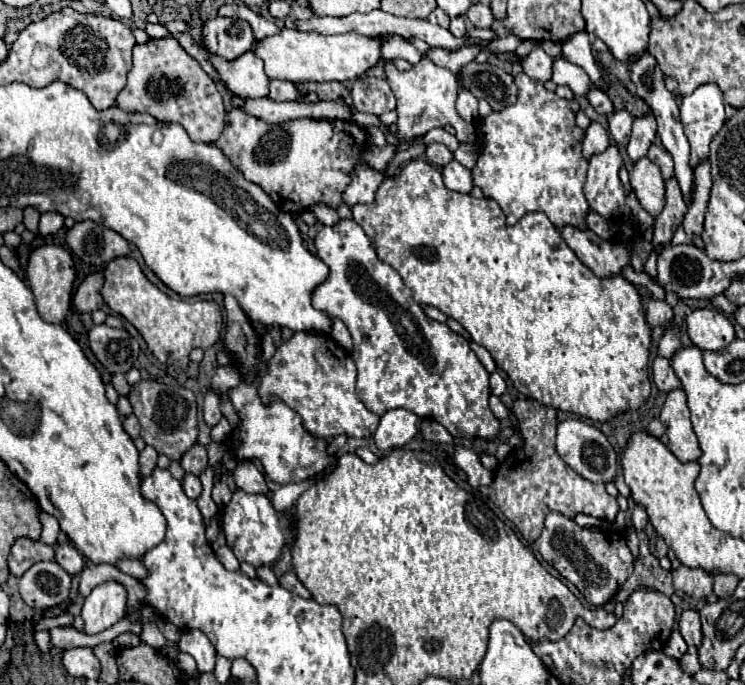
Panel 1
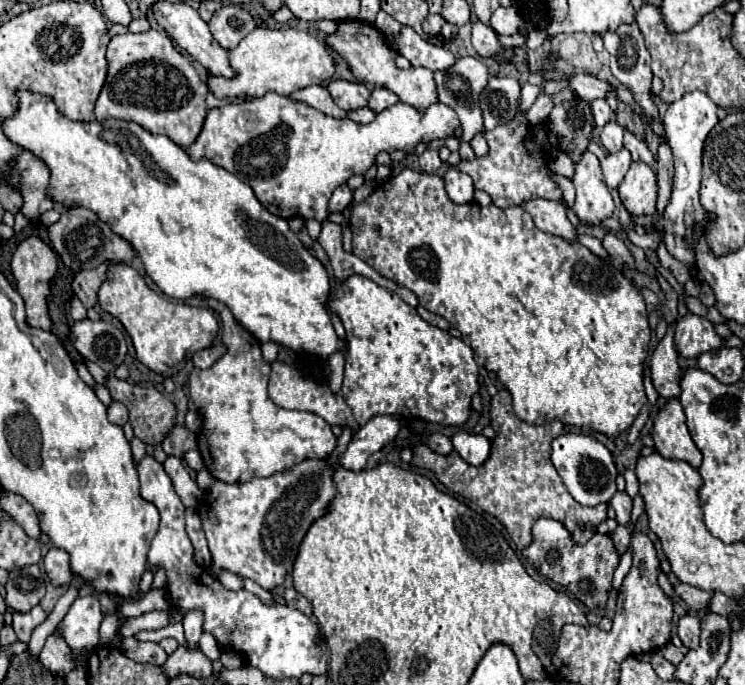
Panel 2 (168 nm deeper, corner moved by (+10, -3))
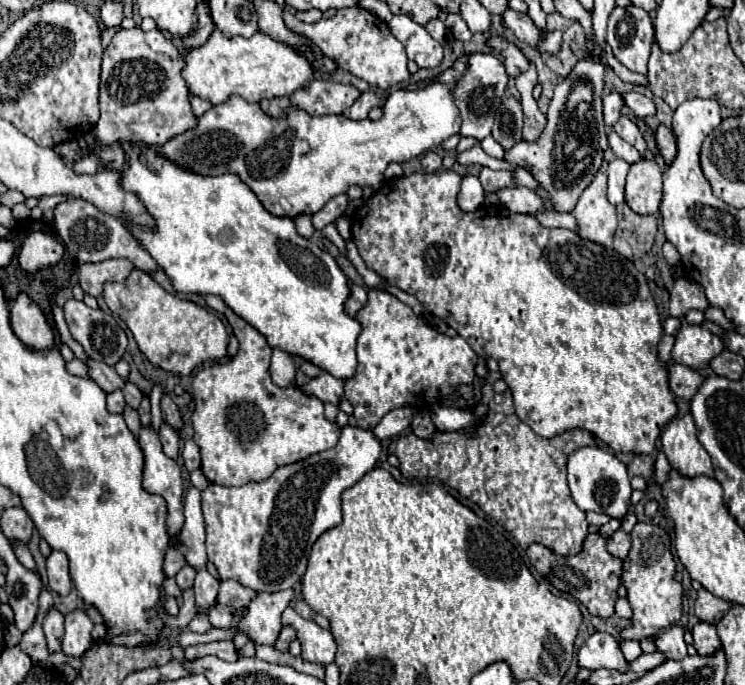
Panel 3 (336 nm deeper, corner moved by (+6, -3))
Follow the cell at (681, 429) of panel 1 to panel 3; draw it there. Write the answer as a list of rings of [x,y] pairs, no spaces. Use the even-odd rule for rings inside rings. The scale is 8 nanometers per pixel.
[[[687,413],[685,417],[673,419],[661,433],[663,453],[667,455],[669,463],[685,477],[697,477],[707,475],[713,477],[713,465],[703,449],[703,445],[697,441],[695,433],[695,421]]]

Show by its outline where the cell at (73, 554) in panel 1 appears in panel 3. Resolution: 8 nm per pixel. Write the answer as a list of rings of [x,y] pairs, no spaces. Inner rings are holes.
[[[51,551],[51,555],[47,557],[47,585],[59,595],[67,595],[73,589],[67,567],[67,555],[63,551]]]

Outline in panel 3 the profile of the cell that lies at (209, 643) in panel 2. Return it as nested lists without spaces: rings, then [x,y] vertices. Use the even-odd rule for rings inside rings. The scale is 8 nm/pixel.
[[[195,615],[195,619],[189,623],[189,629],[193,633],[207,633],[211,629],[211,623],[209,623],[207,615]]]

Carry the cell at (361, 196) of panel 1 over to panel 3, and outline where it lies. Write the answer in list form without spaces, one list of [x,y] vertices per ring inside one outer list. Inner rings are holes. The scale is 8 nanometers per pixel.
[[[341,193],[341,195],[337,195],[337,197],[333,197],[319,213],[315,213],[313,215],[313,227],[315,229],[323,229],[325,225],[329,225],[329,223],[333,223],[337,217],[341,217],[343,215],[343,211],[345,211],[345,207],[347,207],[347,203],[349,203],[349,199],[347,199],[347,195],[345,193]]]

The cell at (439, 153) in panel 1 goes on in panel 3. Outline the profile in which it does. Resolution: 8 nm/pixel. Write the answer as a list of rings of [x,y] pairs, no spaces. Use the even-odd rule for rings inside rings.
[[[429,151],[429,153],[425,153],[425,157],[421,159],[421,165],[423,165],[423,169],[425,169],[427,173],[435,173],[435,171],[439,171],[439,169],[443,167],[443,159],[441,159],[441,155]]]

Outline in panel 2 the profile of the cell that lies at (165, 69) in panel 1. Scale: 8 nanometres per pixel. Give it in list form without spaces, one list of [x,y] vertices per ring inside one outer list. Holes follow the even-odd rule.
[[[149,29],[145,33],[125,33],[125,35],[115,35],[111,37],[107,45],[107,79],[105,85],[99,93],[99,99],[95,103],[95,117],[97,121],[105,119],[123,119],[123,121],[133,121],[147,129],[153,135],[167,135],[173,143],[179,147],[187,149],[199,135],[205,115],[207,115],[207,85],[199,79],[197,71],[193,69],[189,57],[181,55],[169,35],[159,33],[157,29]]]

